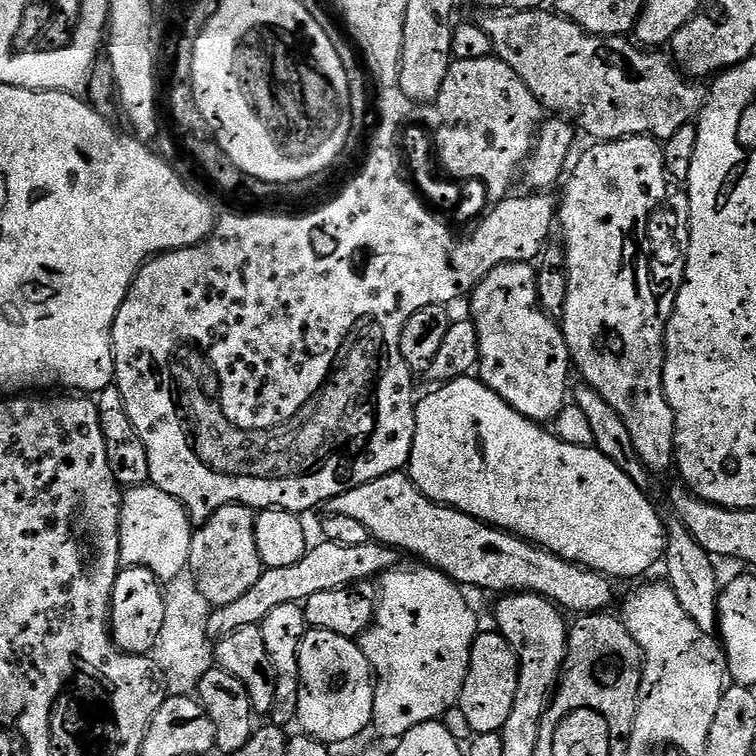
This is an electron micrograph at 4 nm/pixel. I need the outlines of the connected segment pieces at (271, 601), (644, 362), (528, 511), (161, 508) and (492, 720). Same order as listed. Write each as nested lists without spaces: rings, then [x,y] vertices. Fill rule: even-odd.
[[[324,540],[320,544],[313,543],[307,554],[294,562],[294,566],[278,566],[265,568],[254,582],[251,590],[246,590],[242,598],[230,602],[230,606],[212,608],[208,620],[208,634],[213,641],[226,638],[226,634],[234,634],[234,630],[242,630],[242,626],[260,625],[277,606],[287,604],[303,605],[310,594],[322,594],[326,590],[348,588],[351,584],[360,584],[363,580],[375,581],[397,567],[397,549],[379,542],[369,542],[362,546],[338,546],[338,542]]]
[[[631,136],[621,140],[606,140],[591,145],[580,156],[576,169],[567,177],[568,185],[564,188],[564,197],[558,200],[558,228],[564,231],[564,267],[568,273],[568,293],[566,294],[566,306],[562,313],[562,327],[568,352],[572,355],[575,371],[585,385],[595,389],[618,410],[618,418],[626,422],[626,430],[630,430],[630,438],[634,442],[634,450],[638,450],[638,456],[648,467],[649,473],[673,471],[676,462],[676,415],[672,412],[670,402],[664,393],[664,331],[668,329],[668,320],[672,317],[672,311],[676,305],[676,295],[680,293],[680,287],[684,281],[684,262],[686,248],[682,243],[682,236],[676,232],[652,232],[652,227],[660,220],[660,207],[668,196],[668,184],[670,177],[668,167],[664,161],[664,146],[661,141],[652,136]]]
[[[469,374],[450,380],[439,385],[437,392],[432,392],[429,396],[424,396],[415,401],[416,406],[416,429],[414,430],[414,442],[412,443],[412,456],[407,462],[406,472],[416,483],[416,489],[426,498],[430,498],[436,504],[445,504],[447,508],[453,508],[459,512],[470,514],[478,518],[483,524],[490,524],[493,528],[501,528],[504,532],[511,532],[513,536],[519,536],[522,540],[527,540],[539,547],[553,552],[575,564],[581,564],[584,568],[589,568],[591,572],[600,572],[603,576],[617,578],[616,576],[640,576],[643,572],[648,572],[652,567],[661,563],[664,549],[666,547],[666,537],[664,534],[664,521],[661,513],[656,513],[656,508],[647,500],[645,489],[639,488],[625,472],[618,470],[606,454],[602,454],[595,446],[583,448],[567,444],[556,435],[555,431],[548,432],[543,423],[526,418],[514,410],[490,386],[486,386],[484,381],[475,375]]]
[[[141,486],[139,488],[129,488],[123,493],[122,503],[120,505],[120,563],[129,568],[145,568],[150,570],[161,580],[161,582],[169,582],[182,570],[187,569],[188,555],[190,554],[190,542],[192,541],[192,534],[194,525],[188,518],[188,511],[181,506],[174,498],[170,498],[170,494],[166,494],[162,490],[153,488],[151,486]]]
[[[481,631],[472,644],[470,666],[458,705],[462,714],[466,714],[466,722],[470,722],[470,730],[475,735],[499,733],[506,726],[506,718],[510,718],[510,709],[514,707],[514,694],[518,694],[520,663],[516,651],[499,631],[491,631]]]

